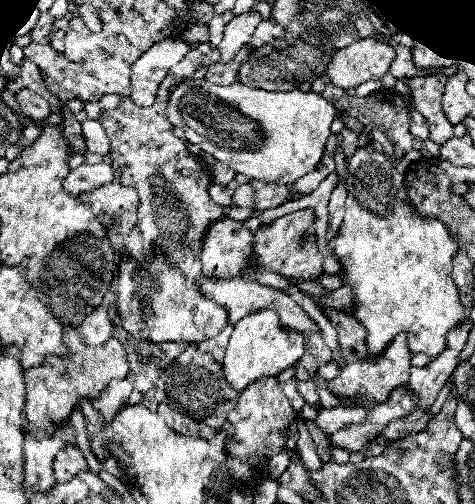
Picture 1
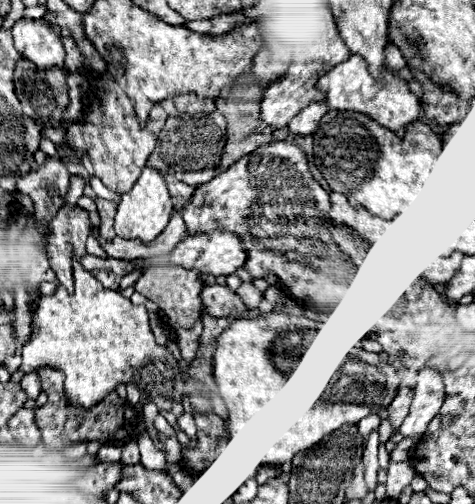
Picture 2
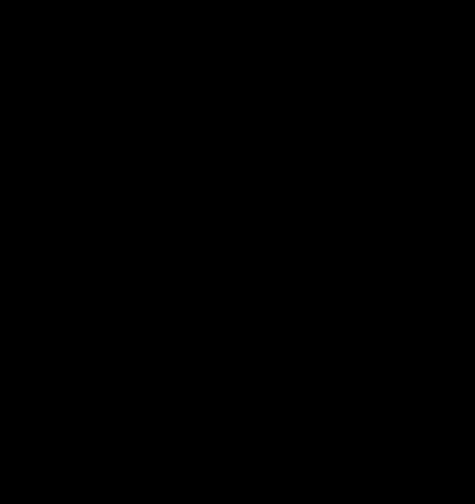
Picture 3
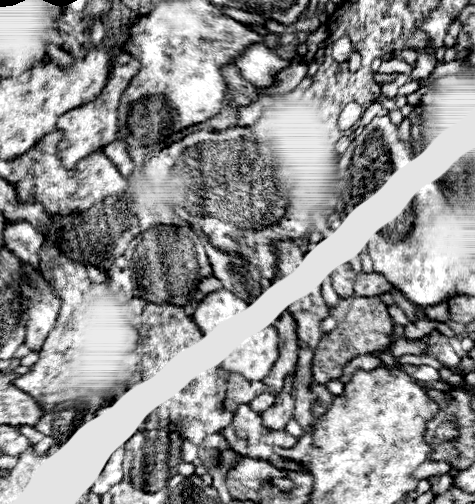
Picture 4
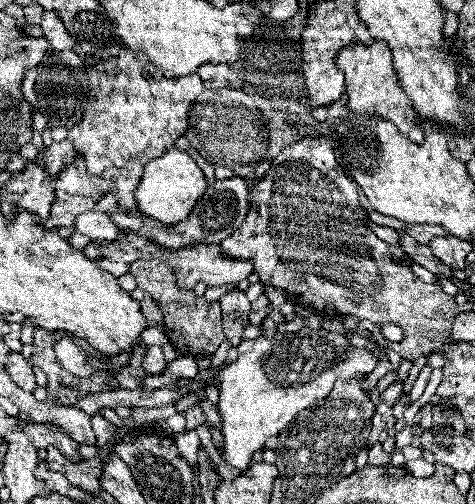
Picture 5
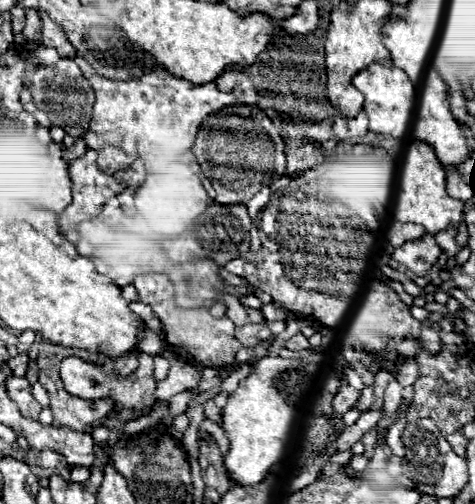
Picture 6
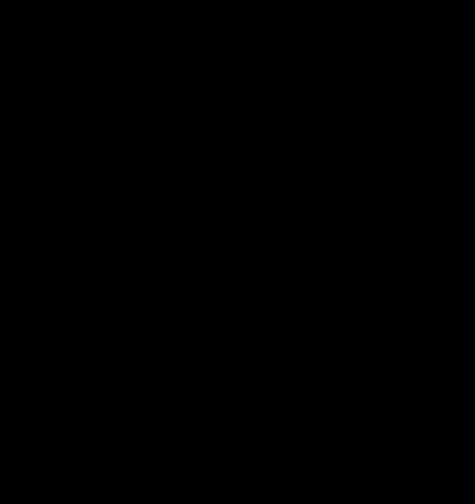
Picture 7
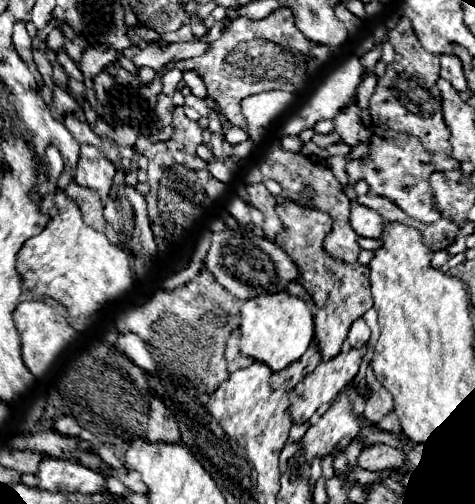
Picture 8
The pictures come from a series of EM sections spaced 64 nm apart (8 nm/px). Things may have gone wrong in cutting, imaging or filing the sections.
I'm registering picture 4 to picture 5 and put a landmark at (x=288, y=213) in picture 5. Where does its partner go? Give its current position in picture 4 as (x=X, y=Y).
(x=233, y=210)

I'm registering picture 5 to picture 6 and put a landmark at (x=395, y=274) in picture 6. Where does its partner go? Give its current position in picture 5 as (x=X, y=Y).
(x=433, y=267)

